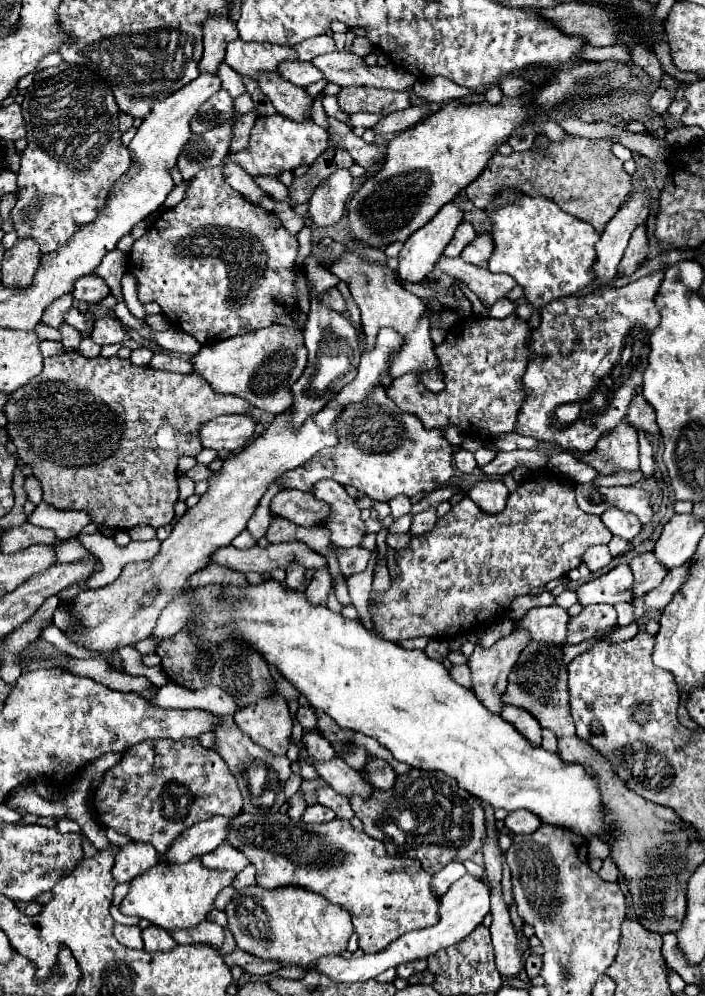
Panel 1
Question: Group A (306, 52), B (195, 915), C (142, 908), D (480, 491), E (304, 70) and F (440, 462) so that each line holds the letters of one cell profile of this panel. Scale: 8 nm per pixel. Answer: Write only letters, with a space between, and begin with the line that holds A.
A
B C
D
E
F

